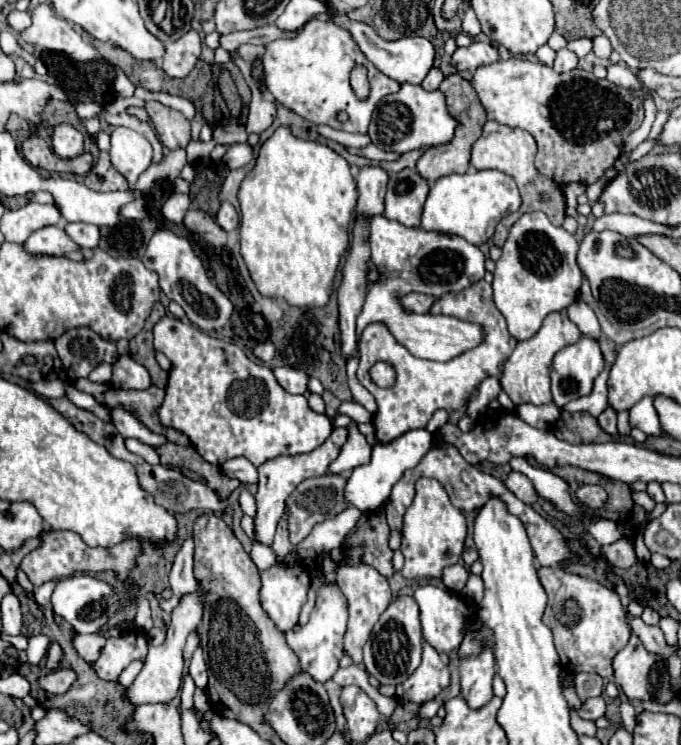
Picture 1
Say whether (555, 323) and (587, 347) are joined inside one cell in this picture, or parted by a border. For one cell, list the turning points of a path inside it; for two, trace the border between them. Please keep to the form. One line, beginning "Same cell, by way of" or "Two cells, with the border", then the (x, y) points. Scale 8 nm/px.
Two cells, with the border (553, 401), (550, 378), (552, 360), (562, 348), (576, 344), (583, 335)

